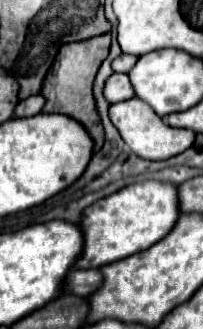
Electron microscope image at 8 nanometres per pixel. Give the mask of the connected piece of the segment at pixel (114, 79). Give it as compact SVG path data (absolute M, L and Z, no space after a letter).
M112 74L106 82L104 96L108 96L110 104L130 100L134 96L134 88L132 88L132 82L130 82L128 74Z

